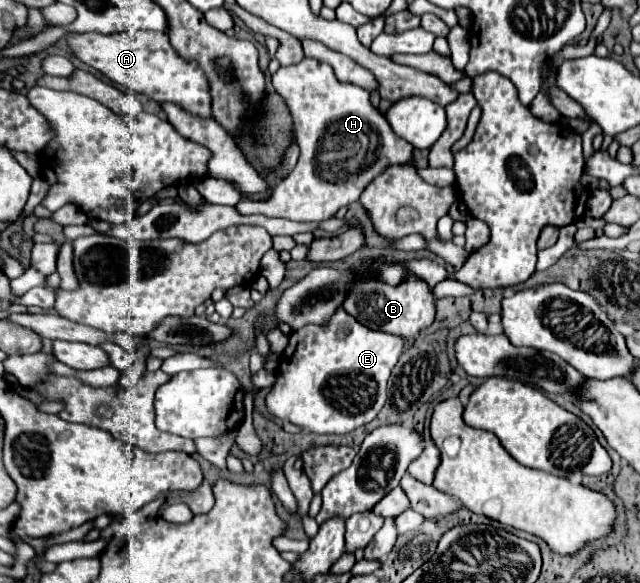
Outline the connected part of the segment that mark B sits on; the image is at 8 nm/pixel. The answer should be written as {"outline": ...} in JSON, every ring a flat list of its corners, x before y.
{"outline":[[378,277,354,281,350,285,350,293,346,293,346,301,342,307,362,325,370,329,382,329,386,333,402,335,408,339,408,345,414,341,416,333,428,327,434,321,434,297,430,289,426,289,424,281,410,277,410,281,402,281,402,285,382,285]]}

